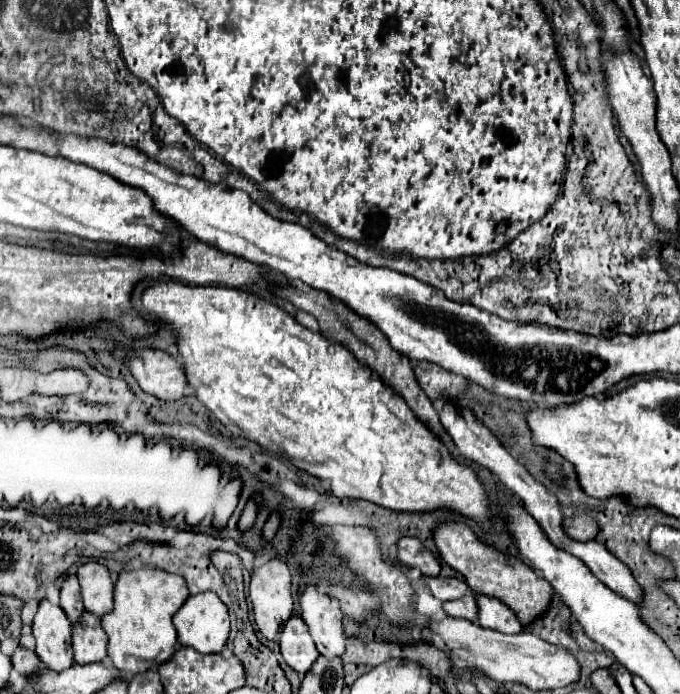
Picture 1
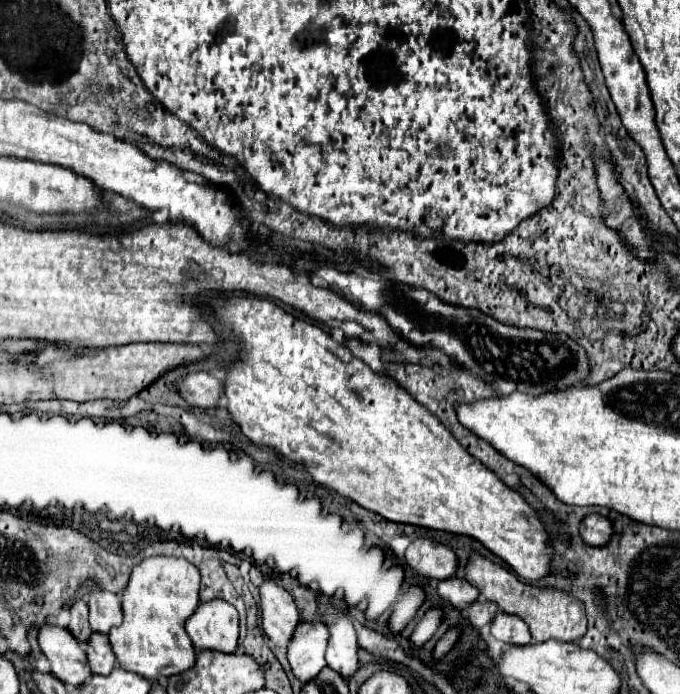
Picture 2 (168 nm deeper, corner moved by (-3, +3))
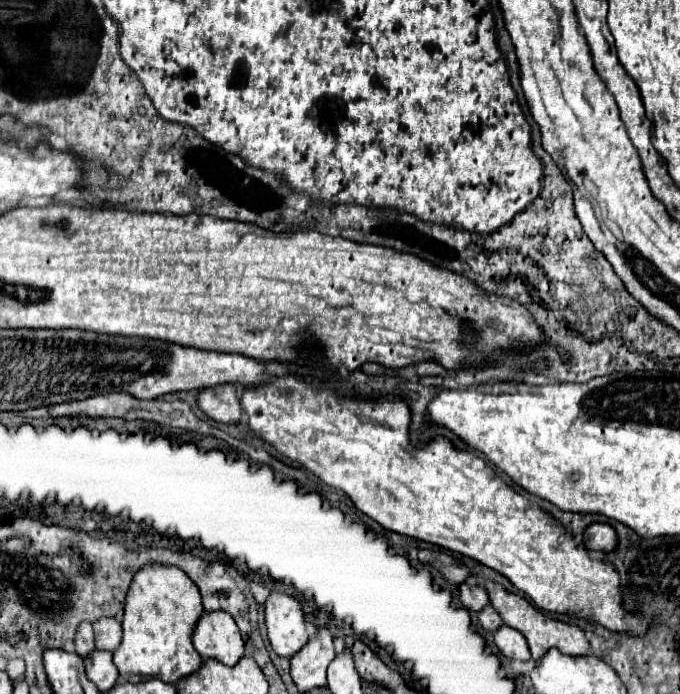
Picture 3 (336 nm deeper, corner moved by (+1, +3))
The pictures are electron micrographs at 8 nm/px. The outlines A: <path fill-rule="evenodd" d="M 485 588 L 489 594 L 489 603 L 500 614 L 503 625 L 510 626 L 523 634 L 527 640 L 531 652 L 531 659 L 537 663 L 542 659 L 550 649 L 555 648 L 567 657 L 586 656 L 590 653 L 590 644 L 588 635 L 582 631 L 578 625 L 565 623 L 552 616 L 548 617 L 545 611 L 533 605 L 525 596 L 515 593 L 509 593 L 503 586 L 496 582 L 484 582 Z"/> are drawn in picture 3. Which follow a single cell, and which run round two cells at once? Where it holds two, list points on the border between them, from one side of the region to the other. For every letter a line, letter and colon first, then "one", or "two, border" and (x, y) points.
A: one

